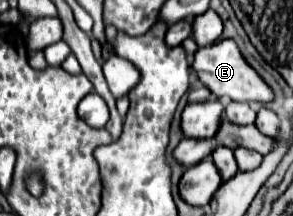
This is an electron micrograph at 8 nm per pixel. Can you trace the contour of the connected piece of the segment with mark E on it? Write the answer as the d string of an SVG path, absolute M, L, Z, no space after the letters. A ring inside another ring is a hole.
M225 39L219 43L213 43L211 47L203 47L197 49L195 59L191 63L193 71L197 73L197 77L201 79L201 83L215 93L217 97L227 97L231 101L271 101L273 99L273 91L267 87L267 83L247 65L247 61L243 59L243 55L239 53L239 47L235 45L235 41Z

